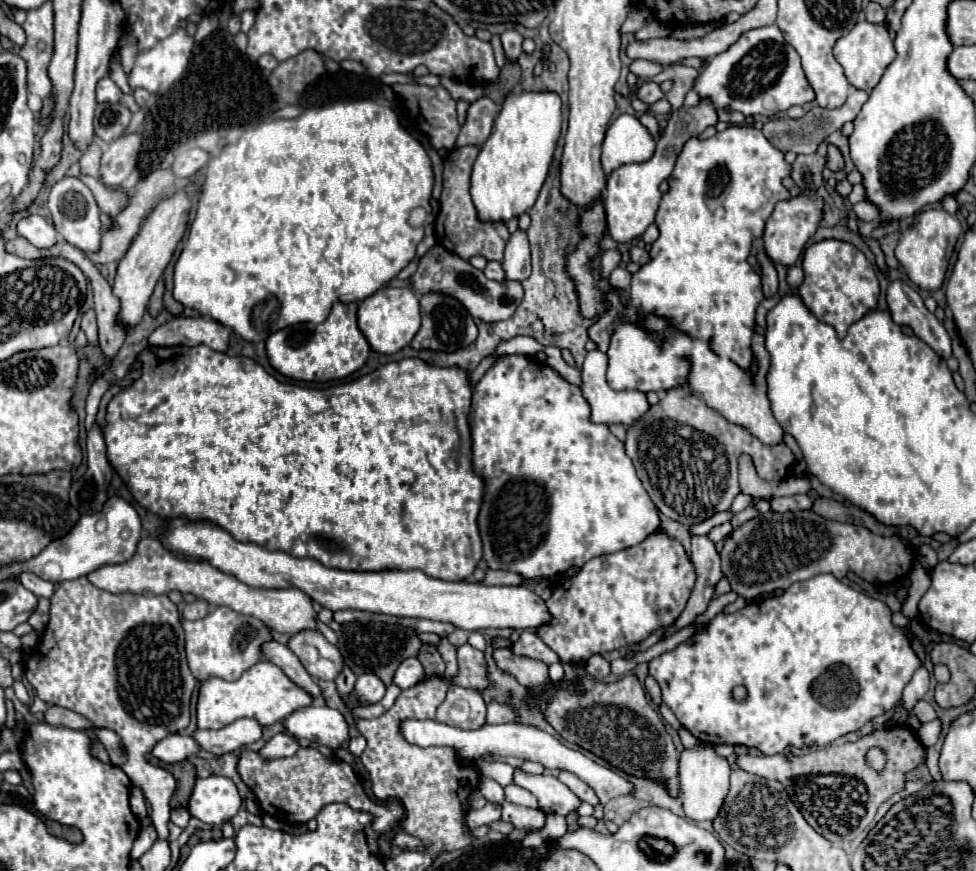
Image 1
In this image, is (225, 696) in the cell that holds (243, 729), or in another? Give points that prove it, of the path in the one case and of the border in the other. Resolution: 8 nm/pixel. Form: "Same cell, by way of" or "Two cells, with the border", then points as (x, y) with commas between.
Two cells, with the border (198, 729), (219, 730), (242, 718), (254, 719), (263, 727)

